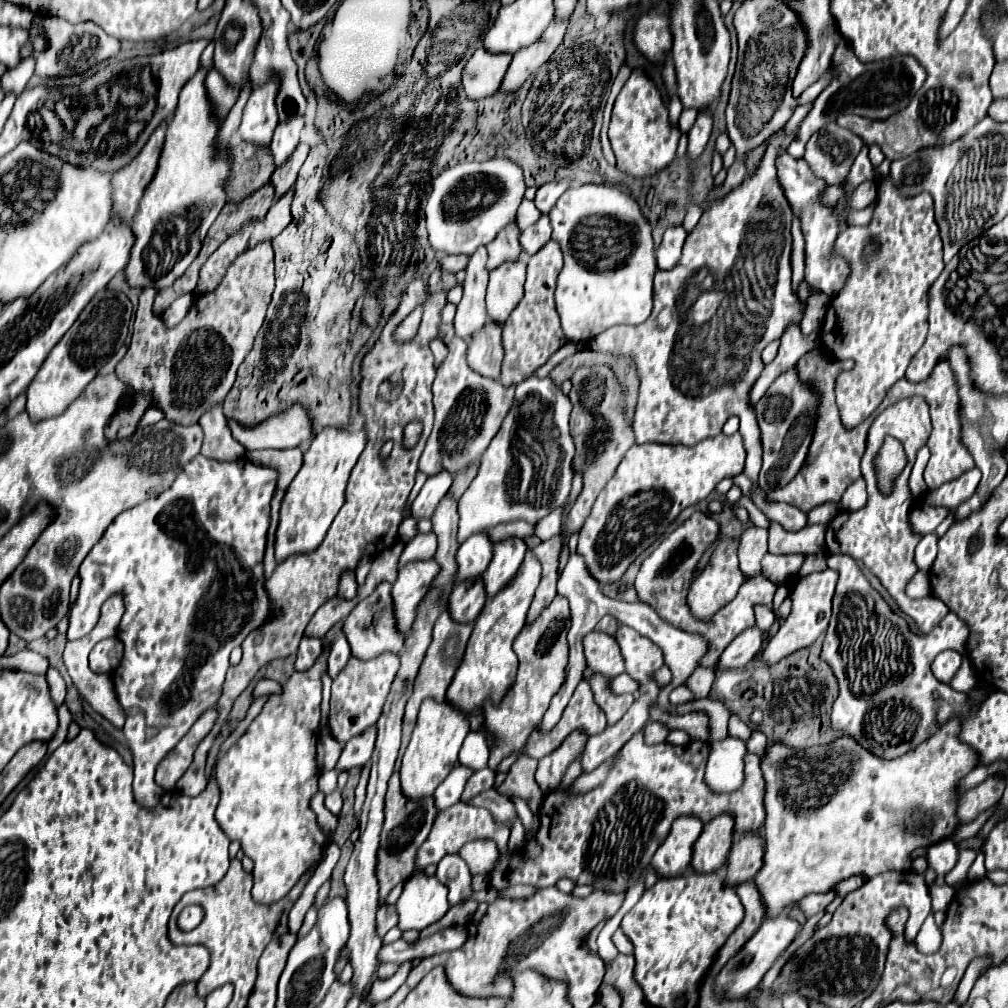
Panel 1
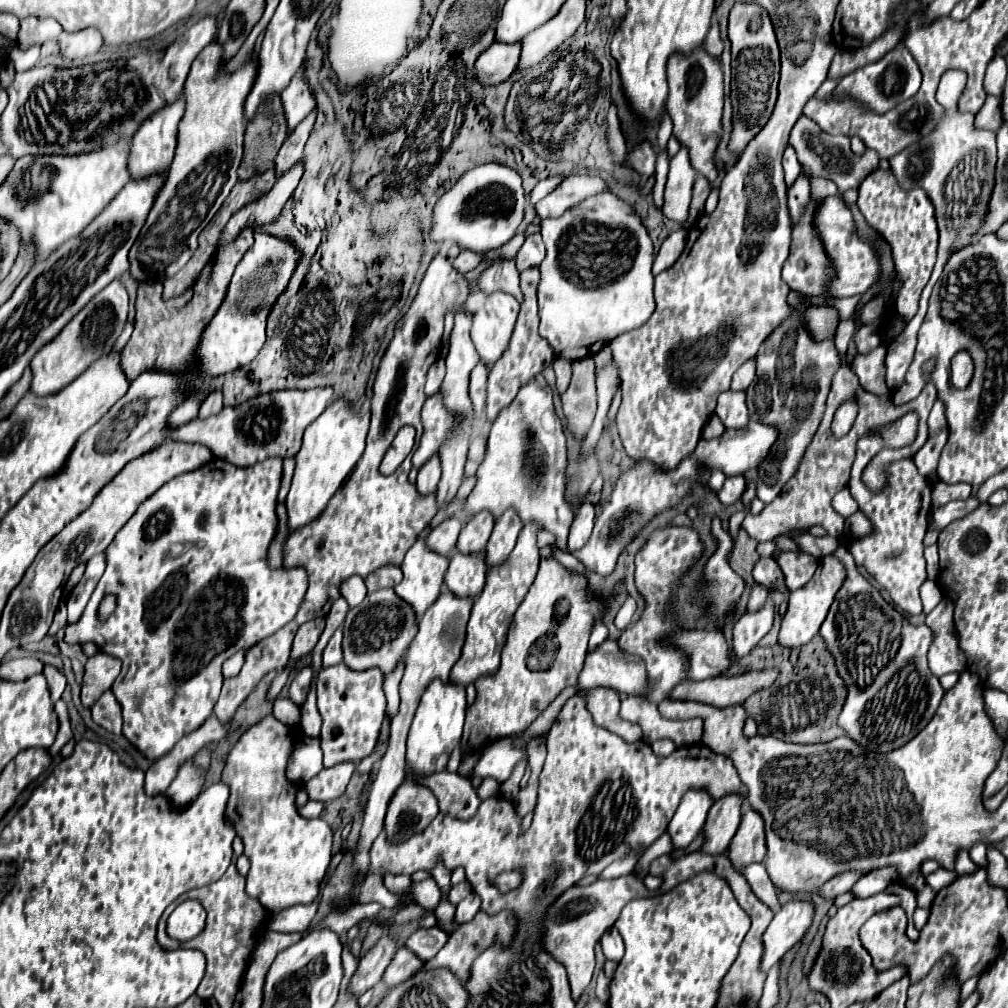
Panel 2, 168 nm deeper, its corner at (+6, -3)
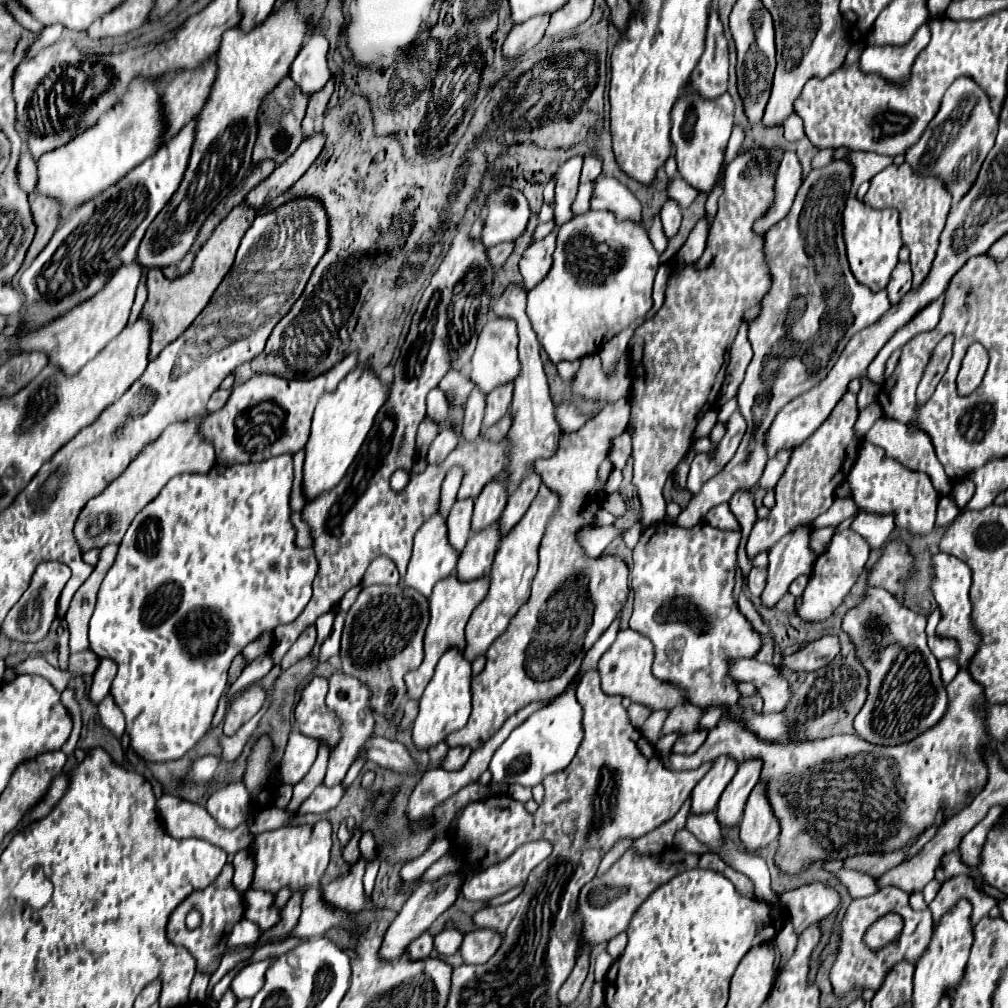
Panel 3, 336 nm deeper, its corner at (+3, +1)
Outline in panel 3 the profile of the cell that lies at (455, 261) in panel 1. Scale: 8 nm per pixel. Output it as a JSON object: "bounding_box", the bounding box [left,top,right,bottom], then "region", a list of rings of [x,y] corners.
{"bounding_box":[486,243,514,267],"region":[[[500,243],[500,245],[490,247],[490,249],[486,251],[490,265],[492,265],[492,267],[500,267],[500,265],[508,259],[508,255],[512,253],[512,249],[514,249],[514,243]]]}

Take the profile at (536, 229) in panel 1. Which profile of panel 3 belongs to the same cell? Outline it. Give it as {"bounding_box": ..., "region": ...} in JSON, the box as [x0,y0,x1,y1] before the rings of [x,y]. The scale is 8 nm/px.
{"bounding_box":[520,231,556,289],"region":[[[552,231],[544,239],[530,243],[528,249],[524,251],[522,261],[520,261],[520,273],[524,277],[526,289],[536,287],[544,279],[544,275],[548,273],[548,269],[552,265],[554,245],[556,245],[556,233]]]}

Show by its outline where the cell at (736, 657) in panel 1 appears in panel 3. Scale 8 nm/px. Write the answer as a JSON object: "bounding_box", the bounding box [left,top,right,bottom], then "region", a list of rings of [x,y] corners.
{"bounding_box":[762,527,816,607],"region":[[[798,527],[792,531],[792,535],[786,535],[768,551],[770,555],[770,565],[768,565],[768,581],[766,589],[762,593],[762,605],[764,607],[774,607],[786,593],[790,583],[798,575],[810,575],[816,555],[808,545],[808,535],[810,527]]]}

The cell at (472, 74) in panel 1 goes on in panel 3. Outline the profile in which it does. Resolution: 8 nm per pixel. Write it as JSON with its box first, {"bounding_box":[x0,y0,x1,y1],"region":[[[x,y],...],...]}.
{"bounding_box":[502,15,550,59],"region":[[[540,15],[540,17],[528,19],[528,23],[514,25],[502,45],[502,55],[506,59],[514,59],[514,57],[520,57],[520,55],[528,53],[530,49],[534,49],[546,31],[548,19],[550,19],[550,15]]]}

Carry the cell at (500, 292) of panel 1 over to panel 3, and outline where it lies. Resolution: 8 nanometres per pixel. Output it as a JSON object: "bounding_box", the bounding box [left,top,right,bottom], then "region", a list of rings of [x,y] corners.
{"bounding_box":[470,315,520,391],"region":[[[490,315],[480,337],[476,343],[476,351],[472,355],[472,371],[470,379],[484,391],[492,391],[492,387],[498,387],[500,383],[514,381],[520,371],[518,363],[518,333],[516,333],[516,321],[510,317],[498,317]]]}

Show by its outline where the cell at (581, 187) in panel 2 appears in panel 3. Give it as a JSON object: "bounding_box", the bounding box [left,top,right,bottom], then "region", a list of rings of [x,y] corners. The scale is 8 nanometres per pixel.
{"bounding_box":[592,177,640,221],"region":[[[598,177],[594,181],[592,191],[592,209],[608,209],[616,213],[618,219],[636,219],[640,221],[640,201],[624,187],[620,181],[612,177]]]}

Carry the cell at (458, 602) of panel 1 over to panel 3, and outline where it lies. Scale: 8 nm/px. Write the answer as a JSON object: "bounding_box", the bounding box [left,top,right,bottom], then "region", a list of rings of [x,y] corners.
{"bounding_box":[456,523,500,581],"region":[[[494,523],[494,527],[470,535],[464,551],[458,557],[456,577],[460,581],[472,581],[488,575],[498,543],[500,543],[498,523]]]}

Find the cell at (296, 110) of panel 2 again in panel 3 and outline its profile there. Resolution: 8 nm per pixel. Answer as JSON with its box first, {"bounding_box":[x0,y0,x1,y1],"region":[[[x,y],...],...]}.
{"bounding_box":[290,33,332,95],"region":[[[314,33],[302,45],[300,53],[296,55],[296,59],[290,67],[290,77],[300,87],[300,91],[304,95],[314,95],[332,77],[330,71],[328,71],[326,53],[328,53],[326,37],[320,35],[320,33]]]}

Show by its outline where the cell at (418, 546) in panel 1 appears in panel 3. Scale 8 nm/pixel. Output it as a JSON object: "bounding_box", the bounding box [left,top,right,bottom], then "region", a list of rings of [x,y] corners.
{"bounding_box":[448,499,472,553],"region":[[[472,499],[456,501],[448,515],[448,541],[460,553],[470,535],[470,517],[472,517]]]}

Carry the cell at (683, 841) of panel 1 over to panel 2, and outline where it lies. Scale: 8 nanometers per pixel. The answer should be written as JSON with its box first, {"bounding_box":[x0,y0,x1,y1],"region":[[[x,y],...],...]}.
{"bounding_box":[667,789,713,849],"region":[[[691,789],[683,795],[681,805],[667,827],[667,833],[671,835],[675,849],[687,847],[701,833],[711,805],[713,797],[703,789]]]}

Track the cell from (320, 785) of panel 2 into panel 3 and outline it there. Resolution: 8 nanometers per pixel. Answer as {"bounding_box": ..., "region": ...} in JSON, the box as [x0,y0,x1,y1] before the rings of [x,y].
{"bounding_box":[298,783,344,813],"region":[[[320,783],[314,789],[314,793],[300,805],[298,813],[326,813],[340,803],[342,795],[344,795],[344,785],[342,783],[332,785],[332,787],[328,787],[326,783]]]}

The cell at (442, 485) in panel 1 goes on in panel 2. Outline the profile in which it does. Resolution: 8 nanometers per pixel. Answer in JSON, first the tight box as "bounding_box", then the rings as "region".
{"bounding_box":[417,455,441,495],"region":[[[433,455],[433,459],[429,459],[419,469],[419,475],[417,475],[417,491],[423,493],[423,495],[433,493],[437,489],[439,479],[441,479],[441,461],[439,461],[439,455]]]}

